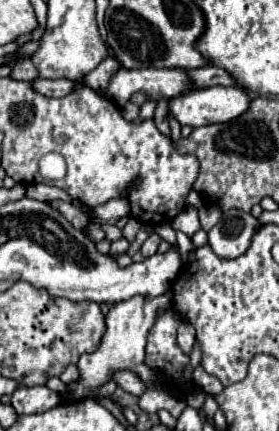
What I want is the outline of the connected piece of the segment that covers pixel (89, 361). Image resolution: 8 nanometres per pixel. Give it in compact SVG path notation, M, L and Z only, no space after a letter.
M136 295L128 301L120 301L114 303L110 307L110 311L106 313L106 333L102 337L100 347L94 353L82 355L78 369L82 369L82 381L78 383L70 383L72 395L62 395L64 401L72 401L72 399L86 399L90 393L100 395L98 387L106 381L110 381L110 371L116 369L130 369L136 371L148 385L156 383L154 373L150 371L150 367L144 365L144 353L146 353L146 337L158 317L160 309L166 309L172 305L172 297L170 295L158 295L158 297L144 297L144 295Z

